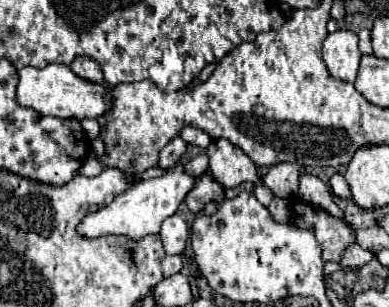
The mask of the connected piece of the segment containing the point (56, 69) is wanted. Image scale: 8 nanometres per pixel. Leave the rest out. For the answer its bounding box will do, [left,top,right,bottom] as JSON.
[16,64,110,118]

